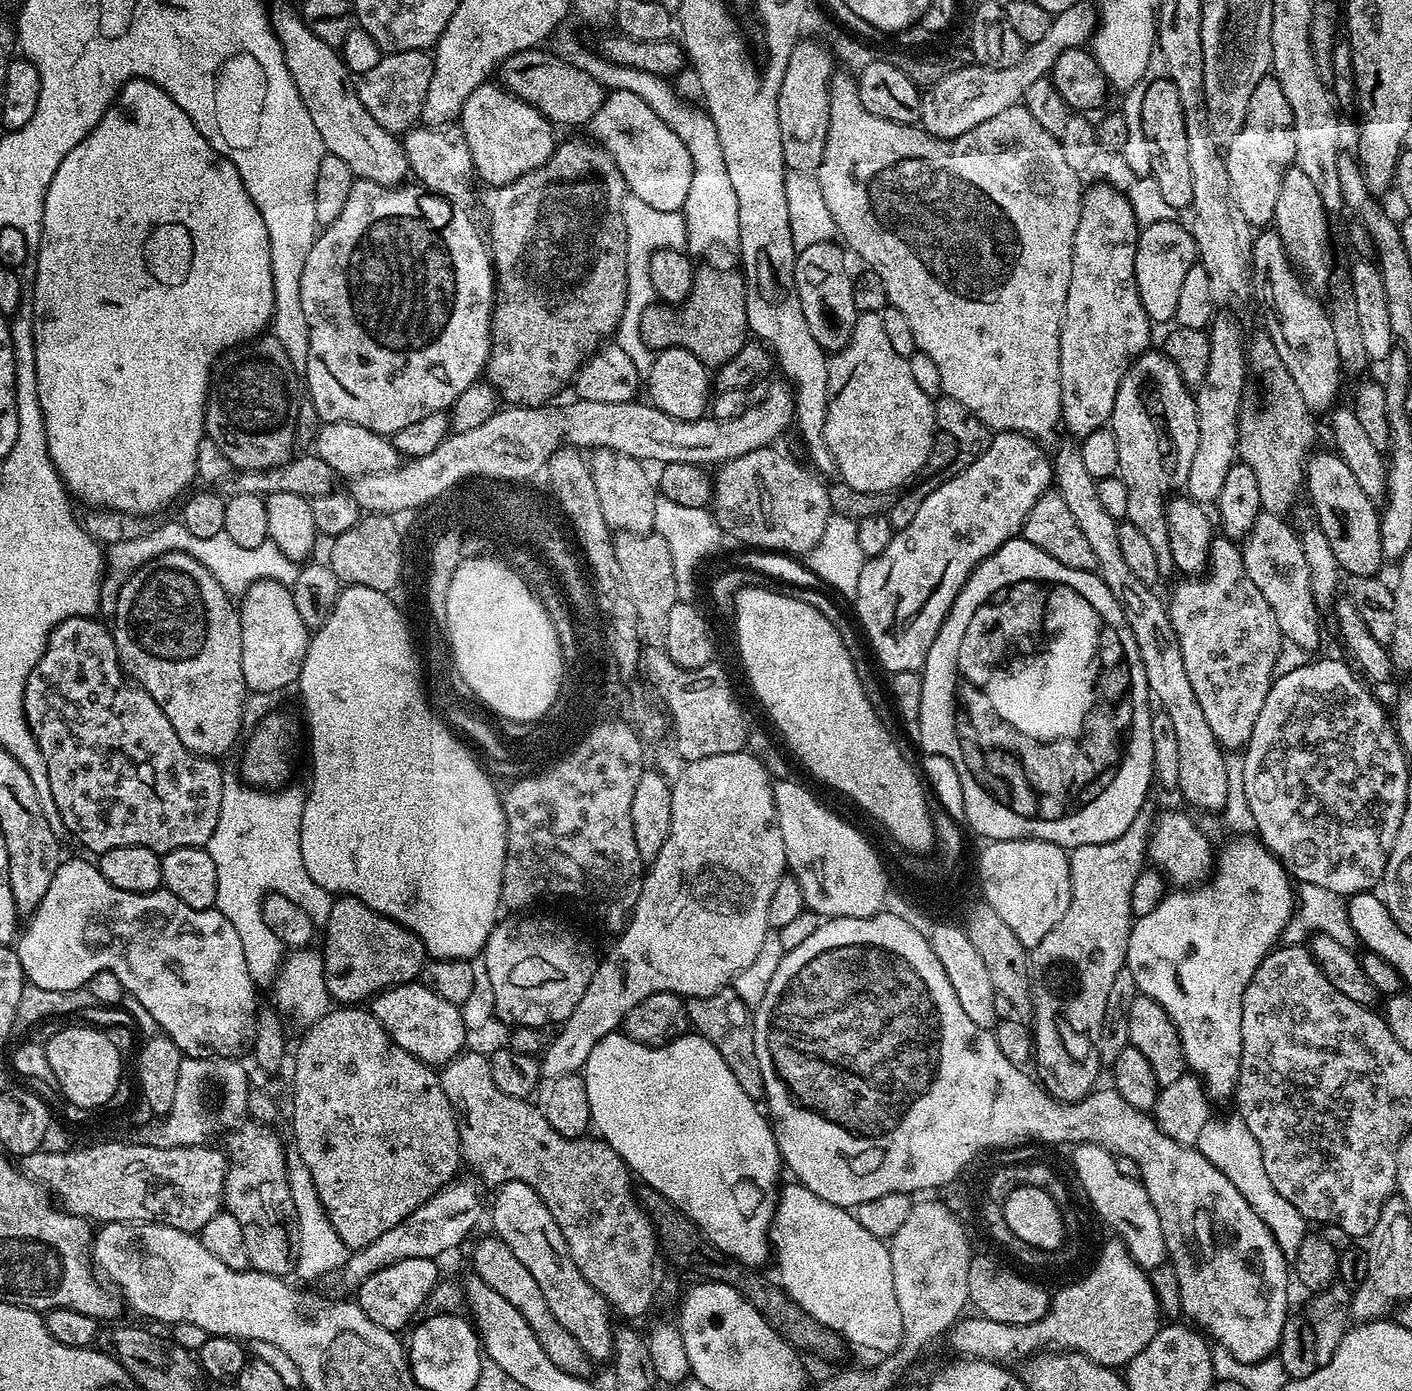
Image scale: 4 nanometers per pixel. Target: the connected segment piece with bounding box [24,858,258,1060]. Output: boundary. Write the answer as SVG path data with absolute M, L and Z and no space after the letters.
M84 858L81 864L76 864L76 884L64 884L64 912L59 918L47 921L46 936L52 940L65 936L72 940L72 948L56 944L48 952L48 964L25 964L27 983L42 986L42 990L74 990L85 987L94 974L108 968L122 982L125 993L142 1002L159 1031L170 1037L185 1057L230 1059L232 1051L252 1046L256 1038L258 985L247 969L245 951L233 923L215 908L194 910L194 906L186 906L186 902L163 890L118 890L102 878L91 859Z

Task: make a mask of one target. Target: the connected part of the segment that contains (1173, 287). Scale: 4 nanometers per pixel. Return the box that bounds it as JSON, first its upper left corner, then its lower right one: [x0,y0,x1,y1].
[1134,219,1198,326]

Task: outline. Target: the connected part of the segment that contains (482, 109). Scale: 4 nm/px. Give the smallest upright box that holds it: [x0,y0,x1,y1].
[458,82,558,189]

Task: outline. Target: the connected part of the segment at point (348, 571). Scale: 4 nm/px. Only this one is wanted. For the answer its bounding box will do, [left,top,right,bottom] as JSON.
[326,512,404,594]

